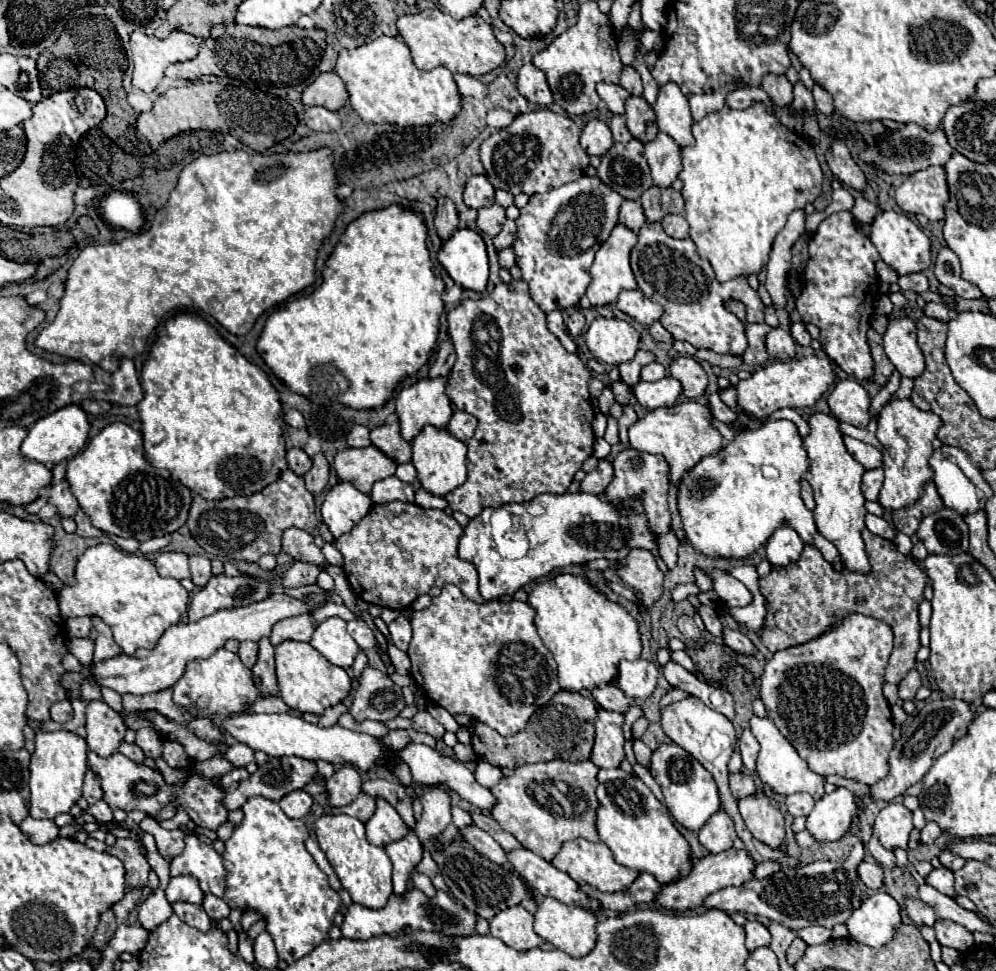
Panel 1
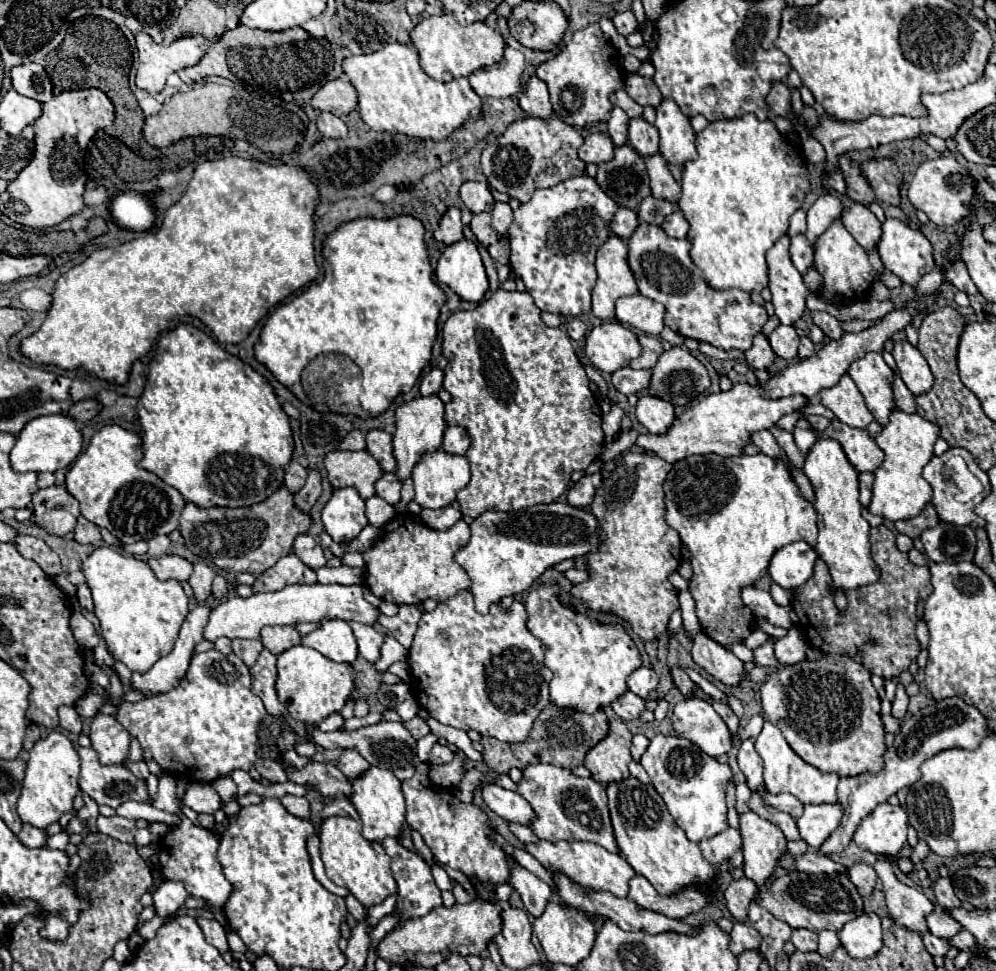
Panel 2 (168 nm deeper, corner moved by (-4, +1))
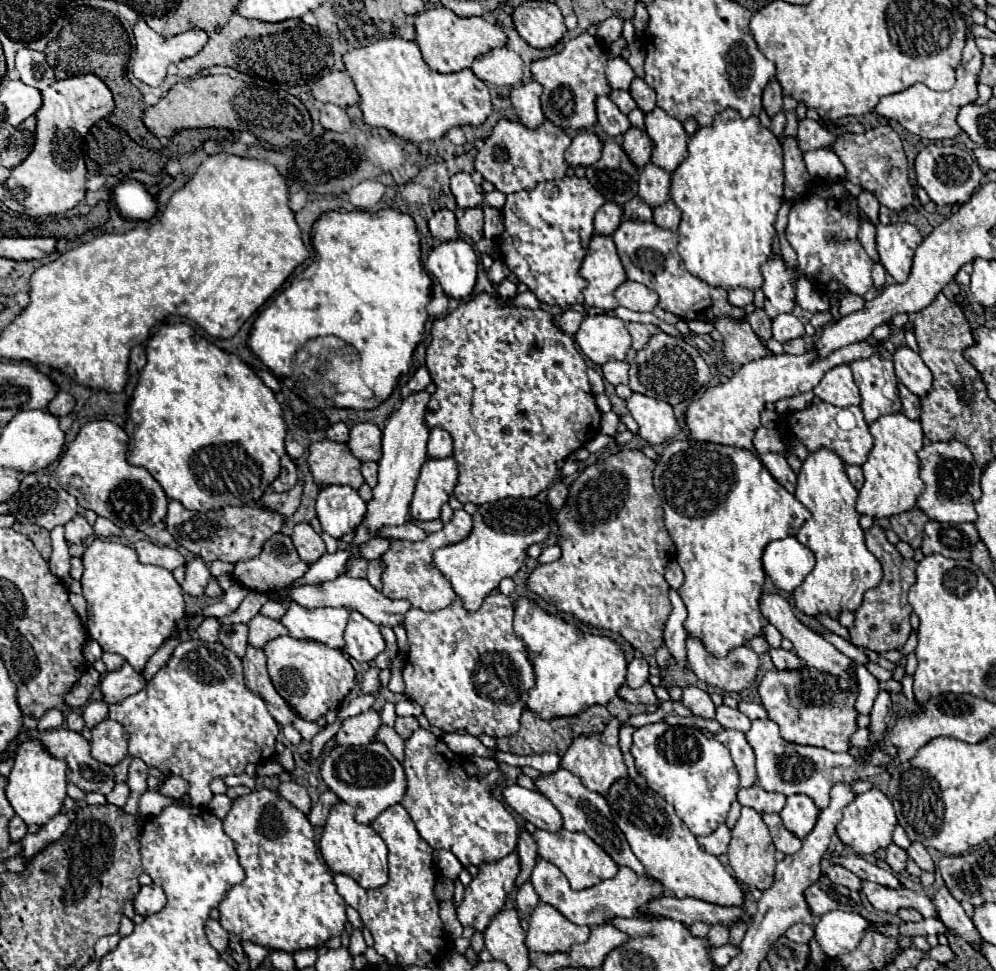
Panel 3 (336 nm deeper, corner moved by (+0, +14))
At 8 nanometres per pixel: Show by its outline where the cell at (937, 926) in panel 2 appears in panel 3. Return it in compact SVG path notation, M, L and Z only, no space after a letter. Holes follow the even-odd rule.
M863 881L861 893L867 897L867 901L875 909L887 911L891 915L895 915L903 907L911 907L911 909L917 909L923 917L937 917L935 905L925 893L917 893L911 889L895 891L895 889L887 889L887 887L871 883L871 881Z

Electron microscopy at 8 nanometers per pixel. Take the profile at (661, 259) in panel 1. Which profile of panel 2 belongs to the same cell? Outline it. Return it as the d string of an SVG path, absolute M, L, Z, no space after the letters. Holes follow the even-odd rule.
M641 222L639 228L635 230L635 234L627 240L629 244L629 266L631 272L637 280L639 292L655 302L661 302L667 312L665 312L665 324L685 336L685 338L693 338L697 342L707 342L715 348L721 350L749 350L751 340L757 332L761 332L765 320L767 320L767 312L763 306L755 304L749 296L749 292L743 290L713 290L703 278L701 278L701 270L697 270L697 266L691 260L689 254L689 240L677 240L677 238L669 238L661 226L653 226L647 222Z

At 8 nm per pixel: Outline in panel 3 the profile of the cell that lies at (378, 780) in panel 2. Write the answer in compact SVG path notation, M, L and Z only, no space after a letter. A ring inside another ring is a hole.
M379 741L365 747L335 745L321 763L321 779L341 801L355 807L355 821L365 825L377 819L387 807L399 803L407 789L401 763Z

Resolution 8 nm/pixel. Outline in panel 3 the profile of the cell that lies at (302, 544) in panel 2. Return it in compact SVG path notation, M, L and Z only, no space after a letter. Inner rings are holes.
M299 523L295 525L295 531L291 535L295 549L299 553L299 557L305 563L315 563L321 555L325 555L325 543L321 539L319 533L313 531L313 527L309 523Z

